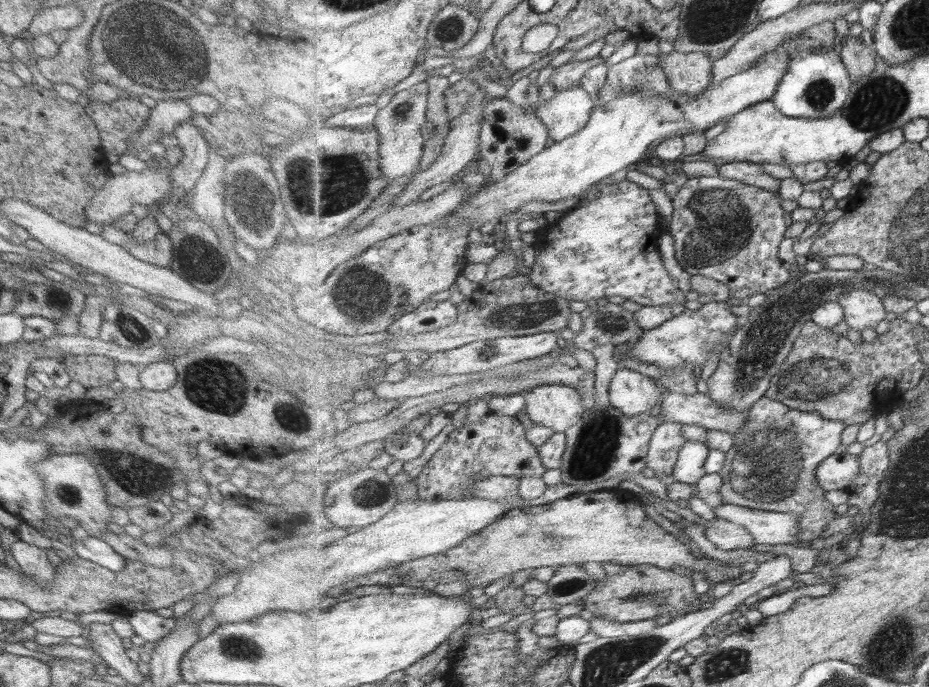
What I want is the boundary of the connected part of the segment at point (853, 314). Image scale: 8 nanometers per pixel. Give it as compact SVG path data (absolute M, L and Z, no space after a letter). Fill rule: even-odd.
M849 289L841 295L839 304L844 309L845 323L853 330L875 329L879 322L887 318L884 300L867 289Z

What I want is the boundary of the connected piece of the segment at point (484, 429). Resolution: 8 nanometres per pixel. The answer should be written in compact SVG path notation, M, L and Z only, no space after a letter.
M491 414L451 431L419 473L417 484L422 500L465 500L474 496L476 482L489 476L525 478L547 472L540 450L529 442L527 431L515 417Z

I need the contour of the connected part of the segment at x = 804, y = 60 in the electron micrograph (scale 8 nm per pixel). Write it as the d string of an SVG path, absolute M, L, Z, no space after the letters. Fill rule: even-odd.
M799 45L795 47L794 59L785 73L784 80L778 86L776 96L772 101L777 108L791 118L827 118L840 112L848 101L852 92L852 81L840 53L835 49L826 51L823 47L822 53Z

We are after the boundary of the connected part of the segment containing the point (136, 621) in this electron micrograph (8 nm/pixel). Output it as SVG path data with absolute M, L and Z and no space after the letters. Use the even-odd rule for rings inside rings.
M131 611L126 619L135 636L143 638L146 643L163 638L176 625L173 617L164 618L154 611Z

